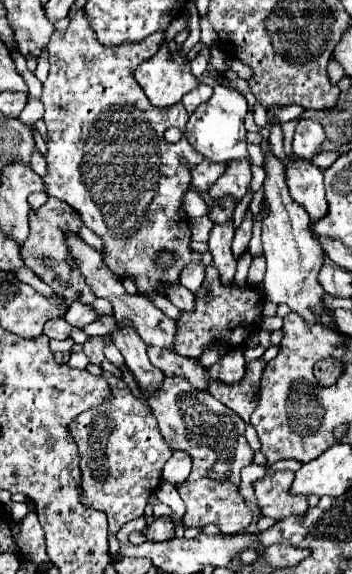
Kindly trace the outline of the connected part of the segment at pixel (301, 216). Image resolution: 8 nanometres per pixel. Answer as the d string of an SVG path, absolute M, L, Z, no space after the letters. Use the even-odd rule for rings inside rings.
M267 155L267 179L265 179L265 205L269 209L269 215L263 219L263 255L267 259L267 273L263 277L263 291L267 295L267 301L273 303L285 303L291 307L291 311L299 313L309 323L317 323L315 315L309 311L309 307L323 305L321 295L325 293L323 287L317 283L319 267L323 265L323 249L313 239L313 233L309 231L311 217L303 207L299 207L291 195L287 195L287 183L281 169L281 163Z

